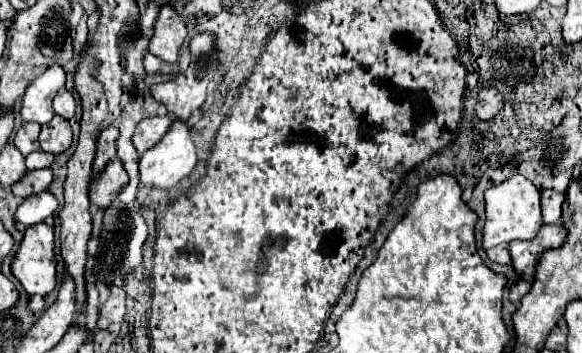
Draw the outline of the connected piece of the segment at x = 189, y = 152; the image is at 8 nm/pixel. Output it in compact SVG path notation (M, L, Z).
M184 120L172 122L172 126L164 134L164 138L140 156L140 180L142 180L142 184L168 190L192 172L198 158L196 158L196 146L194 146L190 134L192 134L192 130L190 130L188 122L184 122Z

